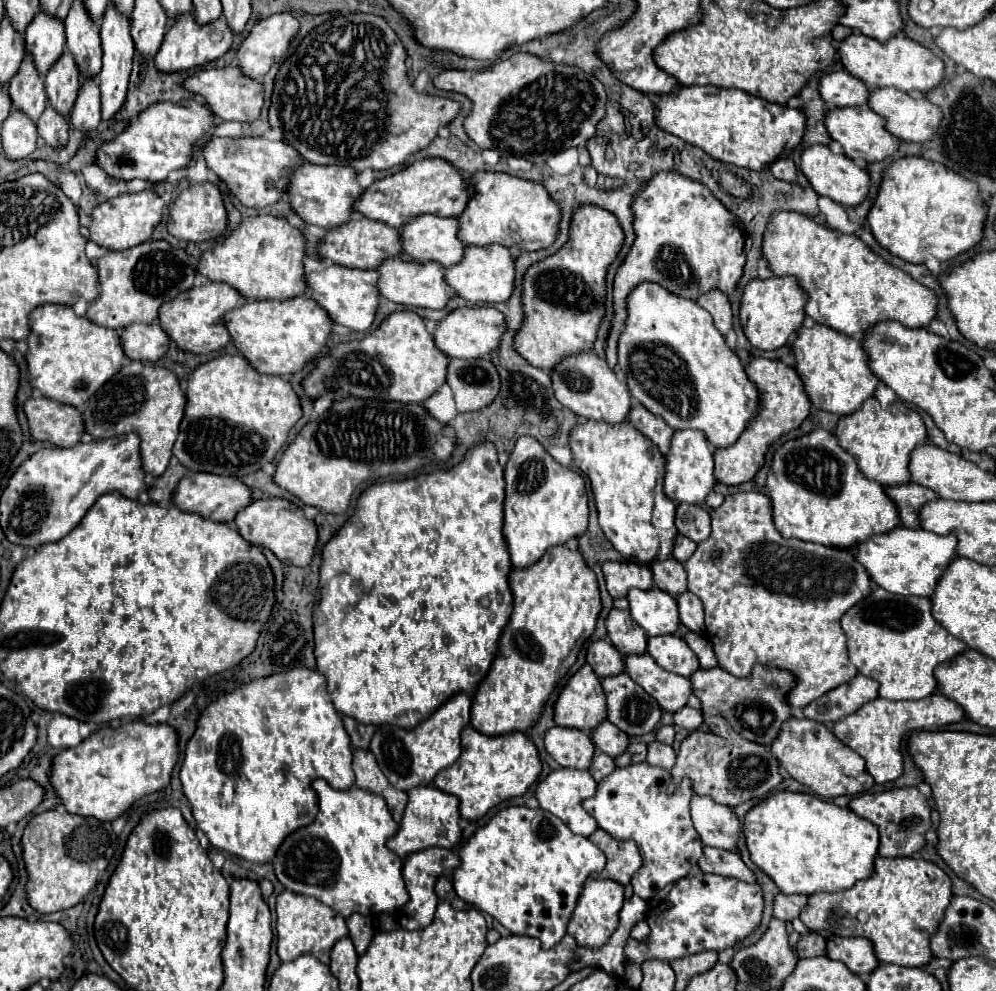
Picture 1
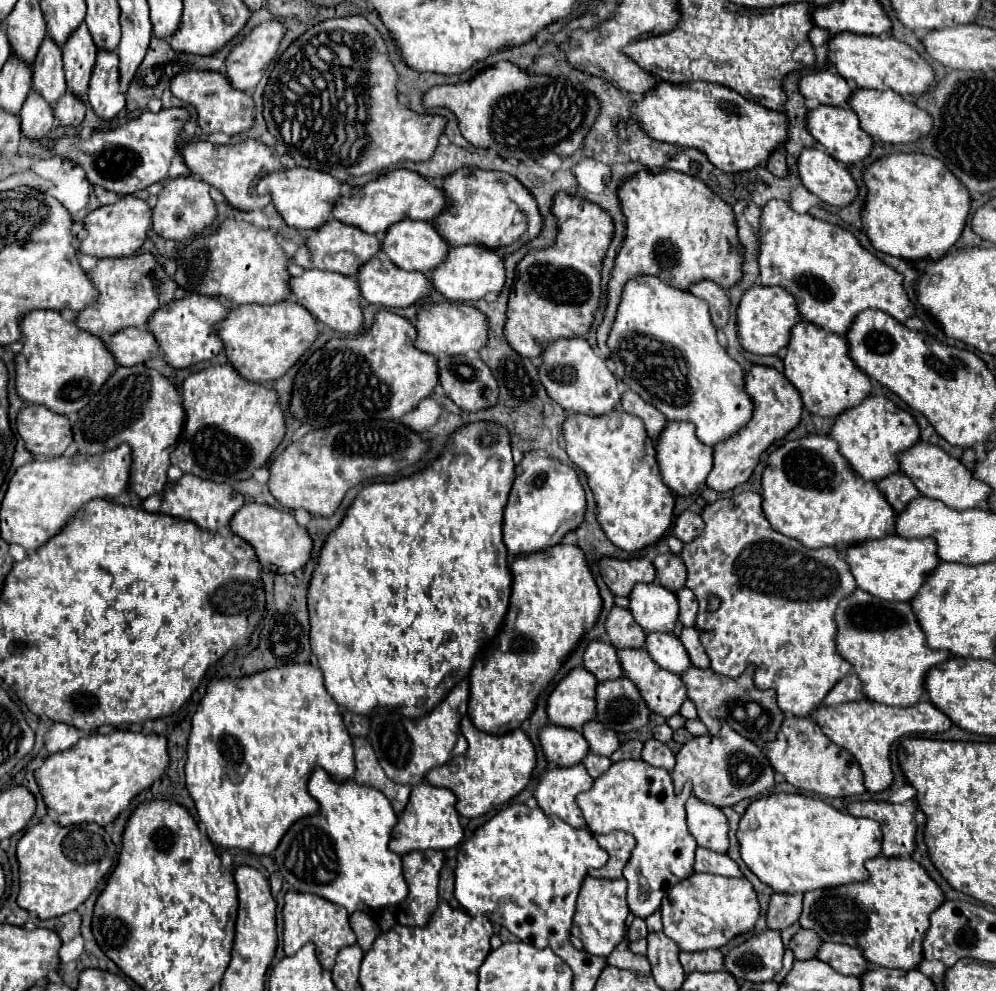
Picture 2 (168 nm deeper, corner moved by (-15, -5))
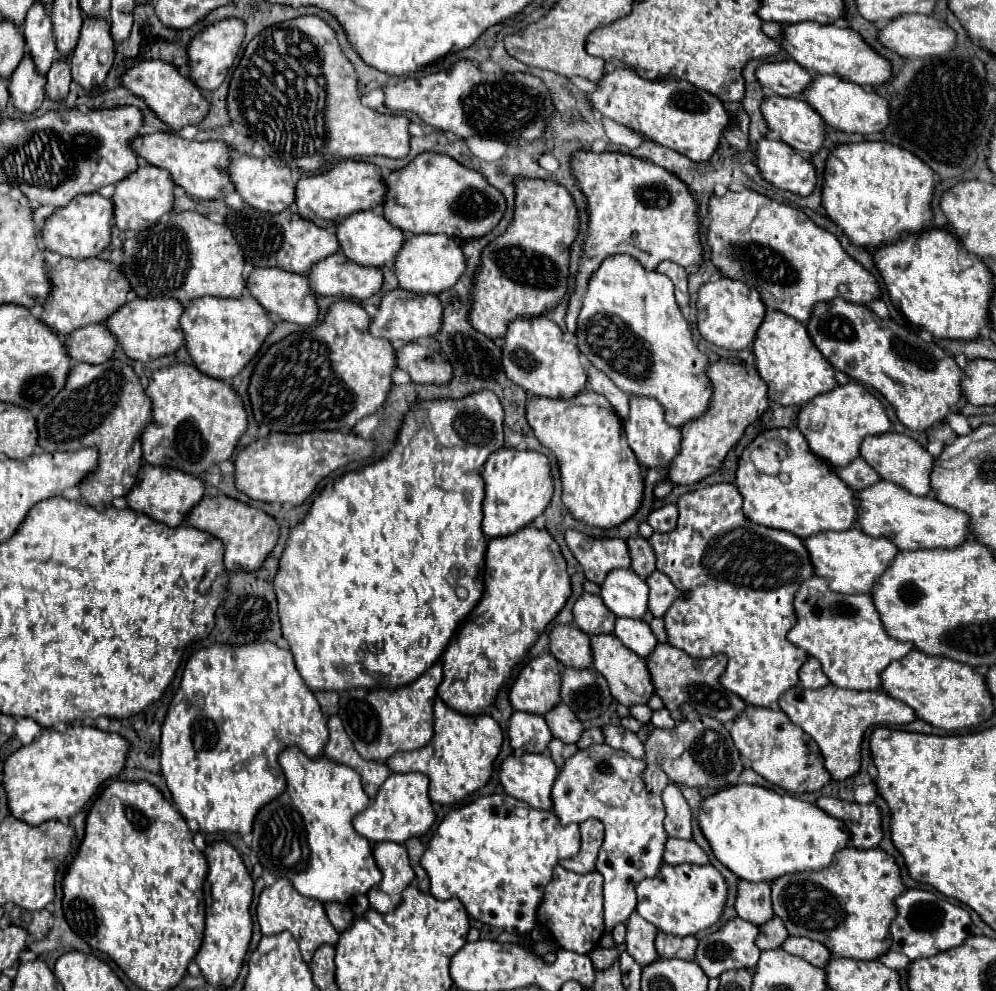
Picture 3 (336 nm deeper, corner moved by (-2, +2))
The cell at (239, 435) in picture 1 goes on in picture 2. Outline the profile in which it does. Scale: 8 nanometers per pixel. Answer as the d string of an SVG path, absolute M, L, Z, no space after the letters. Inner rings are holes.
M230 363L220 367L208 367L186 377L184 411L186 411L186 425L176 443L176 449L170 455L170 461L172 465L180 467L184 473L218 481L218 483L232 485L236 481L250 479L254 469L268 465L270 455L276 451L276 447L282 443L286 435L288 415L280 407L276 389L244 379L240 373L236 373L236 369Z

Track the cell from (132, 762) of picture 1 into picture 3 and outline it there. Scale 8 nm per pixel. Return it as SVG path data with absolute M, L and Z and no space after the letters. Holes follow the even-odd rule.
M71 726L65 732L45 730L3 762L1 784L7 794L11 816L27 824L41 824L47 820L67 822L97 794L105 780L115 778L123 770L127 748L127 740L119 734L91 726Z

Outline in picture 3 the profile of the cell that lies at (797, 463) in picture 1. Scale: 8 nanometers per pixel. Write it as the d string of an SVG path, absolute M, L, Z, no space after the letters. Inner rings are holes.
M773 428L761 432L741 454L735 484L743 496L743 512L751 522L757 522L767 528L777 528L795 534L797 538L813 536L815 532L825 530L849 530L857 522L857 506L855 506L855 490L847 488L843 480L833 472L833 468L815 456L805 436L797 428ZM757 450L757 464L751 460L751 454Z

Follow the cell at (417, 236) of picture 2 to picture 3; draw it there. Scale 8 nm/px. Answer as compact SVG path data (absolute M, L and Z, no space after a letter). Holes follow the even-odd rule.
M363 210L347 216L335 226L335 236L339 242L341 254L345 254L347 260L361 264L361 266L383 266L395 258L403 242L407 240L407 234L399 228L391 226L379 212L375 210Z

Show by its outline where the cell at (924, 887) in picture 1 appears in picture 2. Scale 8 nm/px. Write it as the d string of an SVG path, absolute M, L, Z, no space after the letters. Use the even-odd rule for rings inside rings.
M876 857L866 863L870 879L864 883L816 889L804 895L800 923L816 931L824 941L860 947L864 957L878 967L918 969L924 961L920 943L928 931L928 917L946 897L930 873L910 857Z

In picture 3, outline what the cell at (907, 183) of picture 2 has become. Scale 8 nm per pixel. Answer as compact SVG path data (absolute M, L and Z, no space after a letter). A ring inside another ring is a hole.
M889 142L839 144L825 160L821 204L845 236L857 246L879 248L899 240L903 232L919 232L931 224L935 178L915 154Z

